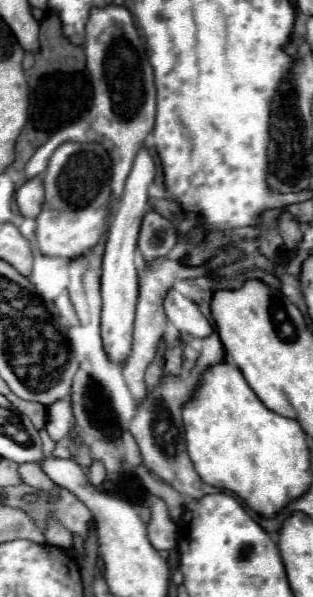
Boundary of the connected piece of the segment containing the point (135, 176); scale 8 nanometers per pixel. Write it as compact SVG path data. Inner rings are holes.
M142 147L134 159L134 167L128 175L124 195L118 203L116 217L112 217L108 239L106 239L106 253L104 253L104 265L102 265L102 341L108 357L122 365L128 357L130 345L132 345L132 327L134 327L134 311L136 311L136 299L138 299L138 235L142 217L148 207L148 187L154 181L156 167L146 147Z

